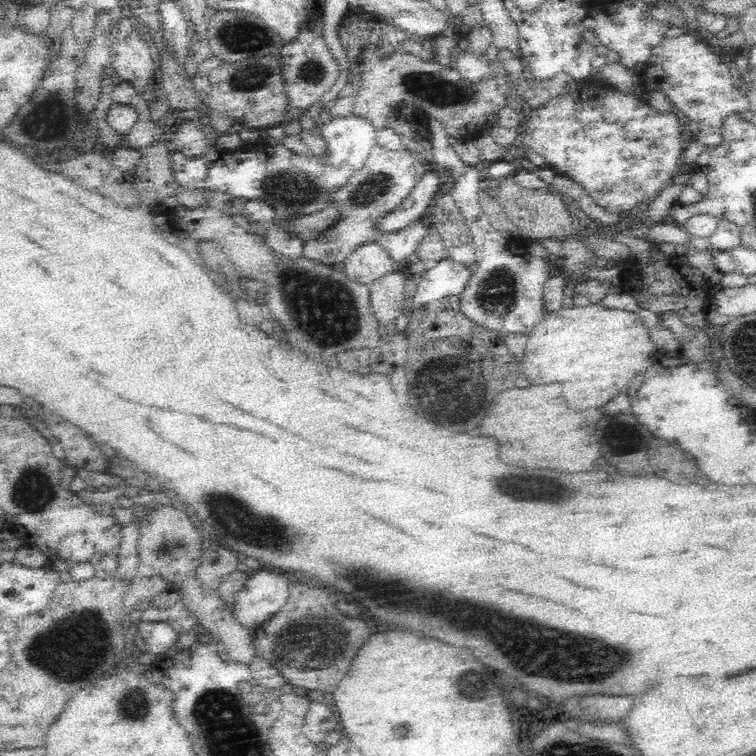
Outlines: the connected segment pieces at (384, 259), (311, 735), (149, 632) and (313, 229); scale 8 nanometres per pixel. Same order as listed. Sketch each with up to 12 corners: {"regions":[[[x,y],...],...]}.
{"regions":[[[378,240],[352,250],[340,267],[370,284],[397,264]],[[328,699],[311,700],[299,724],[309,740],[323,747],[338,728]],[[140,622],[142,638],[152,657],[175,644],[179,633],[166,622]],[[340,207],[298,216],[284,229],[306,242],[342,220]]]}

